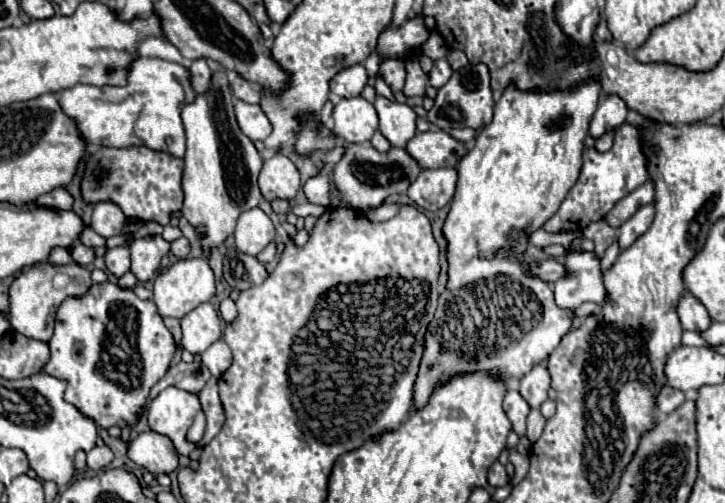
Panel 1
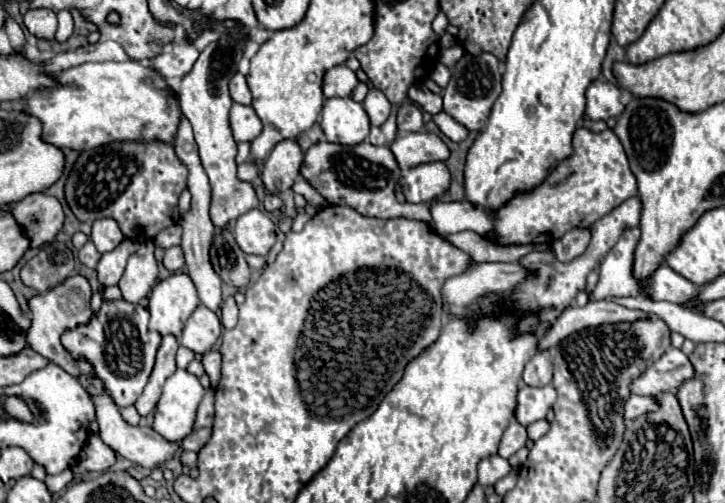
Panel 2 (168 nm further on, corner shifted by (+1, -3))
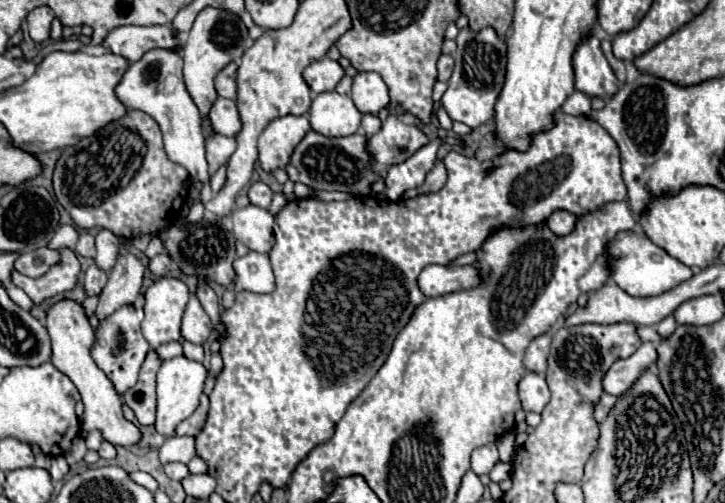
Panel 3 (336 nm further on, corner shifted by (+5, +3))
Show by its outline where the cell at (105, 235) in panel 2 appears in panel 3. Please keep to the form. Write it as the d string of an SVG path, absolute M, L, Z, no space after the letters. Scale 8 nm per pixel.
M106 228L100 230L100 232L96 234L96 250L98 250L98 254L96 254L94 262L108 272L108 270L116 264L118 246L120 246L118 236L116 236L112 230L106 230Z

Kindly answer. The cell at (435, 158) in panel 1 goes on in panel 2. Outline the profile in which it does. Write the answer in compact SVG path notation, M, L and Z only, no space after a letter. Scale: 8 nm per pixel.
M408 132L404 136L398 136L390 144L390 150L402 170L424 162L446 160L450 156L448 146L442 142L442 138L430 132Z

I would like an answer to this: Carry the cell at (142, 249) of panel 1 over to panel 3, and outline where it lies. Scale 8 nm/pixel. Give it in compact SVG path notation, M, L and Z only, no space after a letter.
M124 254L118 258L116 266L108 274L108 284L100 292L100 302L96 308L100 320L110 316L116 308L136 300L144 282L144 270L144 264L134 254Z

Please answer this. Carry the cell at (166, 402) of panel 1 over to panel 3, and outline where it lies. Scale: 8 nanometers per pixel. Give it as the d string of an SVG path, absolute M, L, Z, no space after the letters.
M184 356L162 362L162 366L158 370L158 410L156 410L156 422L154 422L158 434L162 434L166 438L174 436L176 426L182 420L186 420L188 416L192 416L192 412L198 408L206 376L208 376L208 372L200 362L192 362Z

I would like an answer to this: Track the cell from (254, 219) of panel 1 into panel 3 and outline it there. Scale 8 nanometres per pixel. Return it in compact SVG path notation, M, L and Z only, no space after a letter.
M250 204L246 208L232 212L232 224L234 224L236 240L246 244L250 250L264 254L272 250L274 216L268 210Z

